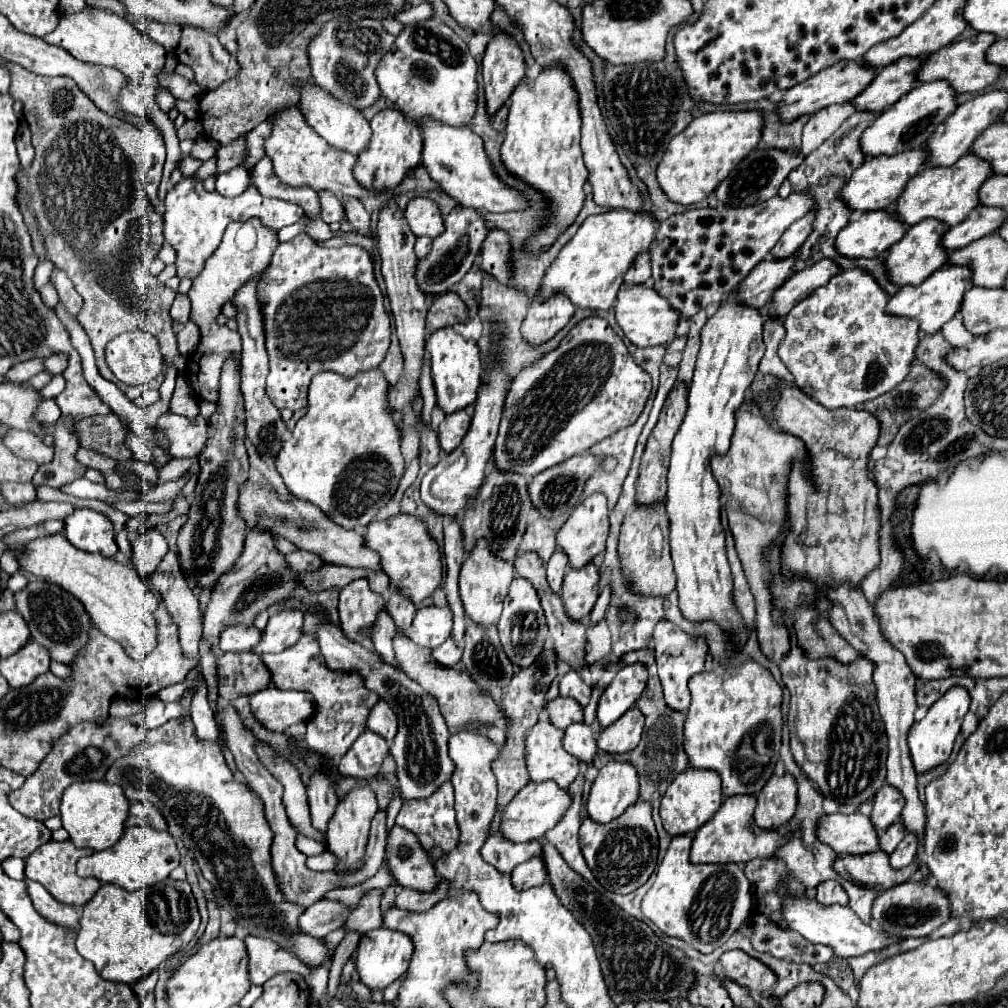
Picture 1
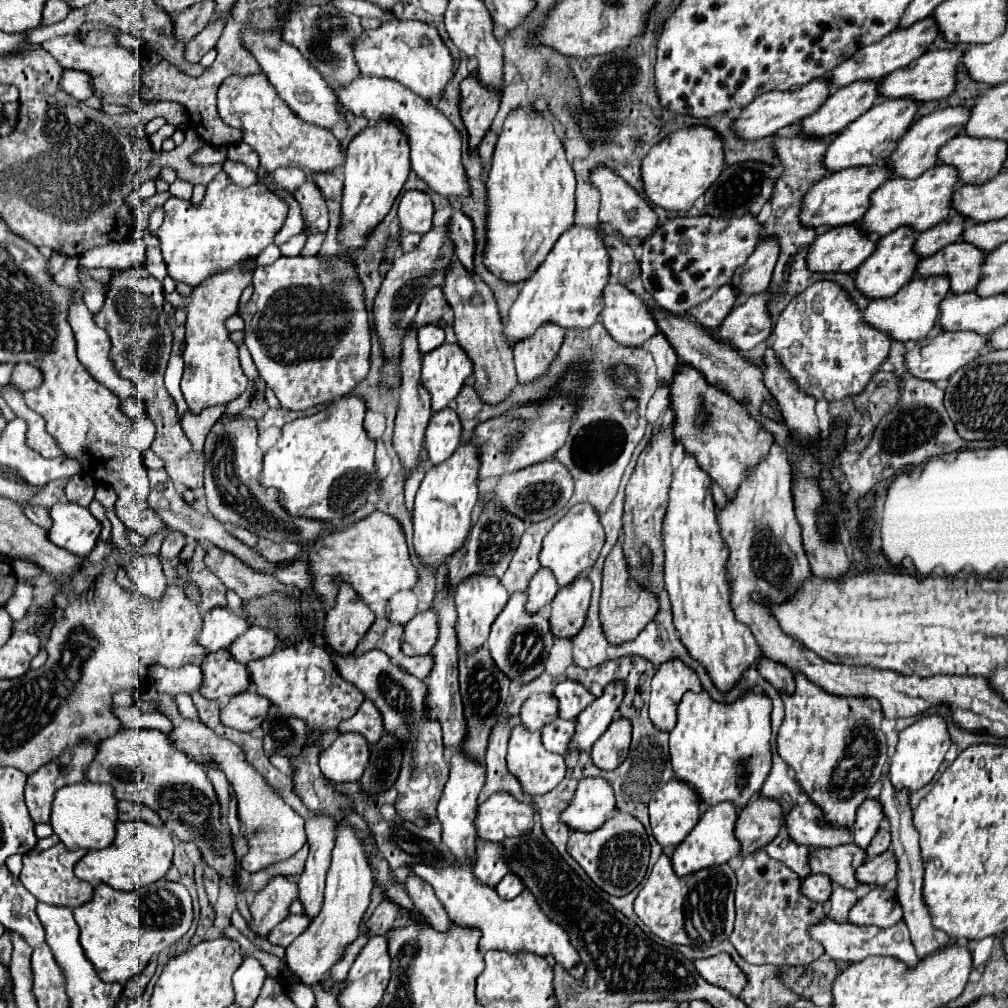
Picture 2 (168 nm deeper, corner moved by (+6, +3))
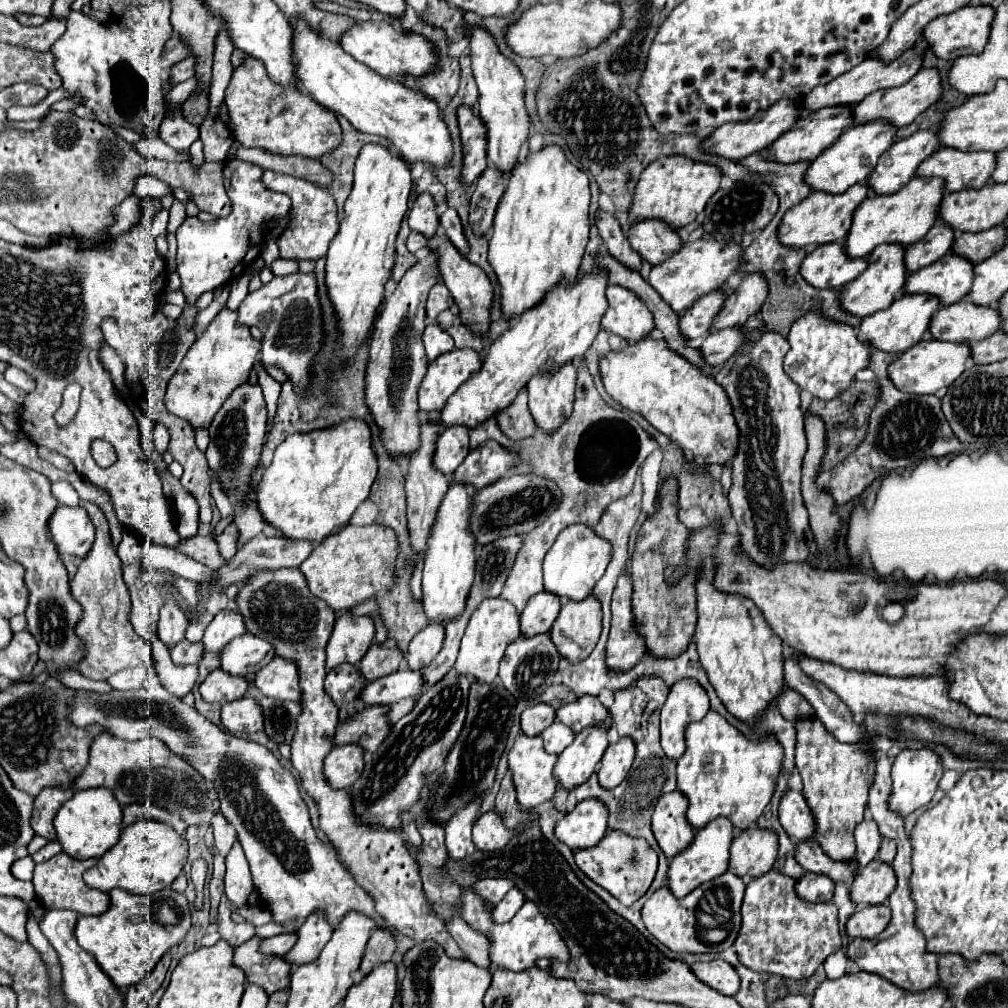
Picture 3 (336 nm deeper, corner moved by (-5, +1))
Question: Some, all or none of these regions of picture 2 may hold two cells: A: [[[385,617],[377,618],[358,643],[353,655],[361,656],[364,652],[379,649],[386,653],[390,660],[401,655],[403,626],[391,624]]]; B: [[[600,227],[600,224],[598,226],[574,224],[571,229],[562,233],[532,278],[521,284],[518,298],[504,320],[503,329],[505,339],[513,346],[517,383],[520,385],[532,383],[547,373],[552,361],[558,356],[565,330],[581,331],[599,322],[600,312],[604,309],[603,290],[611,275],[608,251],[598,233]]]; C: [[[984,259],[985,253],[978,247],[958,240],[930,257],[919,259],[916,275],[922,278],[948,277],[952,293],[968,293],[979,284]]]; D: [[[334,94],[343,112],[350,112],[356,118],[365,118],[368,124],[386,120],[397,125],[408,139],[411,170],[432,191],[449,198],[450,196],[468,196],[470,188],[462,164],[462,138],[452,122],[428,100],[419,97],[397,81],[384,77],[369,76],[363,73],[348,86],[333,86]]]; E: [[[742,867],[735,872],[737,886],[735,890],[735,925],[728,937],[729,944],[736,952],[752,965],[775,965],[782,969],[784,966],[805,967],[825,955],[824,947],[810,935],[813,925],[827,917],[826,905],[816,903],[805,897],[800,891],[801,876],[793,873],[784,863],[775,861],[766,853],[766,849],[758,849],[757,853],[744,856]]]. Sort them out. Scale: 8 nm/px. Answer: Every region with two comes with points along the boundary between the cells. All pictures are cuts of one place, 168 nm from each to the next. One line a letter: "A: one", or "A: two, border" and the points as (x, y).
A: one
B: two, border (565, 329), (554, 322), (544, 323), (531, 336), (512, 345)
C: one
D: one
E: one

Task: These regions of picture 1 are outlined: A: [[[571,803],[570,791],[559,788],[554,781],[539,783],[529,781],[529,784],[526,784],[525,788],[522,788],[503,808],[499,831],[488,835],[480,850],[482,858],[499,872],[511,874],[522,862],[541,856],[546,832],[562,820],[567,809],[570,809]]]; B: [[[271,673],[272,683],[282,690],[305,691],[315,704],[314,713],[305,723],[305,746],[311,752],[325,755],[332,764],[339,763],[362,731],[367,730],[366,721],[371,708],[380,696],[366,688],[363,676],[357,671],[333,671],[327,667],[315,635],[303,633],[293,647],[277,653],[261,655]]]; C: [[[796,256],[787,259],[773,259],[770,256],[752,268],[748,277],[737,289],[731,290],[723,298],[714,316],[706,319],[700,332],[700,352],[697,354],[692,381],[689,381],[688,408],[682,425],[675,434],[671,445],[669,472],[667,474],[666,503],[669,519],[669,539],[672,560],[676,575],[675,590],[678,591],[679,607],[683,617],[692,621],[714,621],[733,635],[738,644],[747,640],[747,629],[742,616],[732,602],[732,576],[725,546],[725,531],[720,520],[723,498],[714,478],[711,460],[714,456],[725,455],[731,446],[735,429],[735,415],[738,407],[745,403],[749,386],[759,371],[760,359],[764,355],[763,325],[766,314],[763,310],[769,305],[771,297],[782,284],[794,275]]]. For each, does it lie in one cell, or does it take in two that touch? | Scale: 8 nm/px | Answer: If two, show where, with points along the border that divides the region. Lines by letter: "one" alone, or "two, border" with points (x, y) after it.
A: two, border (498, 831), (512, 841), (521, 842), (531, 839), (542, 841)
B: one
C: two, border (737, 289), (737, 296), (740, 299), (762, 310)

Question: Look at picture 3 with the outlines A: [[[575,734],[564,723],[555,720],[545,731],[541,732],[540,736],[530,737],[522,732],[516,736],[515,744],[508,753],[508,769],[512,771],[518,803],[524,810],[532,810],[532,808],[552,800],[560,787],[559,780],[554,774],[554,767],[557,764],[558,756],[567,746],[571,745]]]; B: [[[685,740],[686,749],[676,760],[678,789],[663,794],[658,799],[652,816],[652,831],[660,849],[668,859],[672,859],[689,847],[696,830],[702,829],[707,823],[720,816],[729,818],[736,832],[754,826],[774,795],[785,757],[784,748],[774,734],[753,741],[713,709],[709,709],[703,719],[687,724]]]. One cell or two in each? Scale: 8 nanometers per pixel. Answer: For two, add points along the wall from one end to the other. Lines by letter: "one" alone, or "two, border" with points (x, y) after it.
A: two, border (540, 736), (544, 748), (557, 756)
B: two, border (678, 788), (687, 799), (686, 819), (695, 830)

